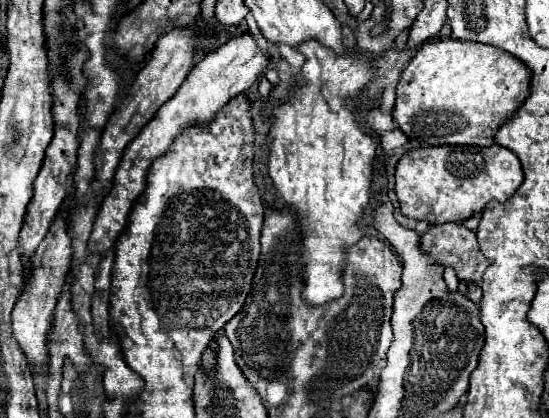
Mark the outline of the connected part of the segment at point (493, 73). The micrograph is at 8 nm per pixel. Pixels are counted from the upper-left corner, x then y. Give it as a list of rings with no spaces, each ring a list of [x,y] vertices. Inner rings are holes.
[[[435,40],[419,46],[409,66],[403,70],[401,80],[397,82],[397,100],[393,108],[393,118],[407,138],[417,140],[421,146],[437,144],[473,144],[473,146],[491,146],[497,126],[501,126],[517,108],[529,98],[531,72],[521,60],[511,54],[505,54],[501,48],[477,42],[461,40]]]

